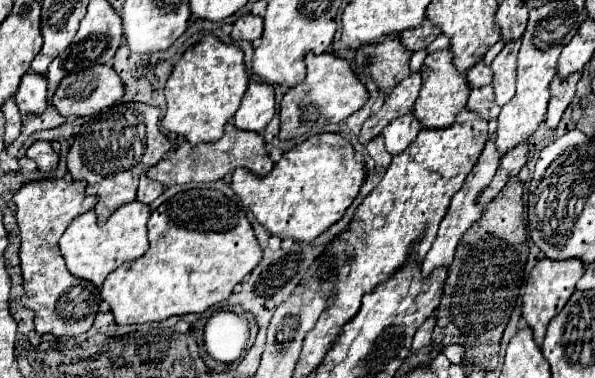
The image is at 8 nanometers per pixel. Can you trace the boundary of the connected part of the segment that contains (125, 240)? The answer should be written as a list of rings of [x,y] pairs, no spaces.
[[[130,202],[120,206],[104,226],[96,224],[96,212],[90,210],[86,214],[80,214],[62,234],[60,238],[60,252],[66,260],[68,270],[82,278],[94,282],[98,288],[104,284],[106,276],[118,268],[120,264],[128,260],[140,258],[148,250],[148,238],[146,238],[146,222],[150,218],[150,206],[144,202]]]

